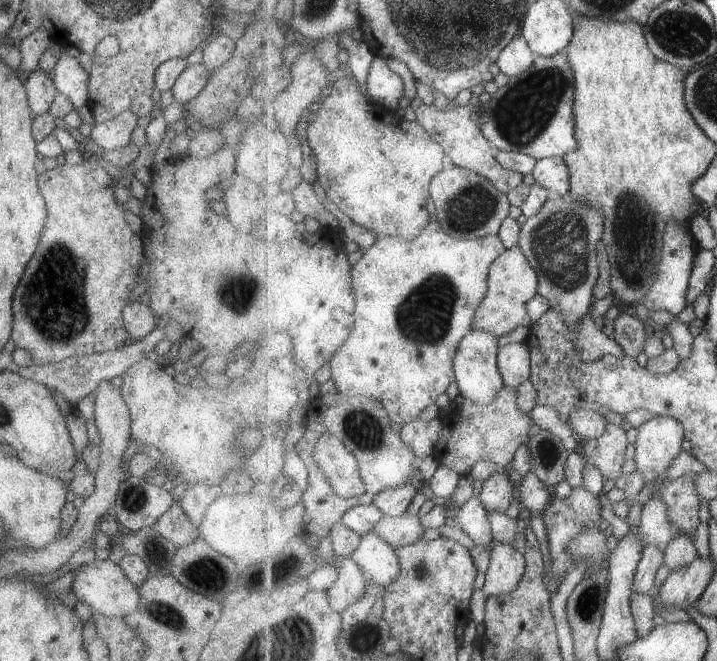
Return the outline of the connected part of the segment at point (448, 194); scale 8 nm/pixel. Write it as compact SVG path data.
M451 163L432 182L431 198L435 201L437 218L444 230L466 242L499 235L512 208L509 195L501 192L490 178Z

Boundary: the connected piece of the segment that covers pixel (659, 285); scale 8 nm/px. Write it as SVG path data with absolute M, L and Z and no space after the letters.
M672 220L671 225L666 230L664 236L664 253L660 259L660 274L658 280L652 284L652 289L648 292L648 297L644 300L644 305L651 311L666 311L673 318L682 314L688 306L688 288L690 288L690 278L694 274L694 262L698 253L697 241L692 234L691 228L682 226L678 220Z

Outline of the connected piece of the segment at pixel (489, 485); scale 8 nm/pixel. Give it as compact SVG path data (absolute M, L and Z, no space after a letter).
M500 470L500 473L494 474L488 481L483 482L481 500L484 502L489 512L498 510L505 513L510 510L510 506L516 500L516 486L514 481L510 480L507 471Z

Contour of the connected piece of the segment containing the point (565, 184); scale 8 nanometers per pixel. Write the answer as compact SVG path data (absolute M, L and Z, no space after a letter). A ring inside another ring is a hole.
M564 157L539 160L531 178L554 195L570 197L572 174Z

